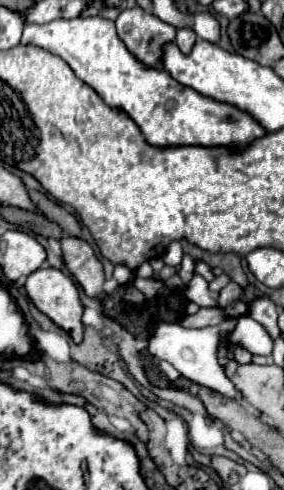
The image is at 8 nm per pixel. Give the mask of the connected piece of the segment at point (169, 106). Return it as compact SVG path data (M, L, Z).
M105 17L57 19L45 25L27 25L23 29L23 45L33 43L49 53L59 55L73 73L115 109L125 111L141 129L145 141L153 147L227 147L243 151L267 131L257 119L235 105L219 103L191 87L173 81L163 69L143 65L119 39L115 23Z

